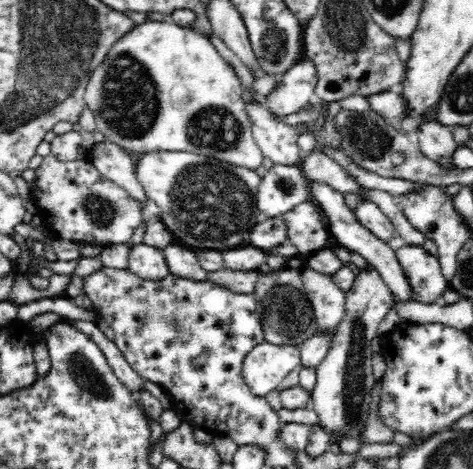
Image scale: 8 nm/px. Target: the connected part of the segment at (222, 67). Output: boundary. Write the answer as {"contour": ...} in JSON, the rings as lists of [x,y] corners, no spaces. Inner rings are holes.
{"contour":[[[150,20],[149,22],[136,25],[130,33],[126,33],[125,35],[126,37],[121,37],[120,41],[112,46],[108,57],[102,61],[102,64],[92,71],[85,89],[85,103],[94,113],[96,128],[104,135],[107,142],[120,145],[124,150],[136,157],[144,157],[148,153],[178,151],[216,158],[236,167],[242,167],[252,171],[256,171],[256,169],[262,167],[262,160],[265,156],[256,144],[255,135],[253,135],[253,120],[249,115],[246,101],[244,101],[244,95],[246,95],[247,90],[244,89],[242,79],[238,77],[236,69],[220,55],[206,34],[196,32],[194,29],[178,27],[175,23]]]}

